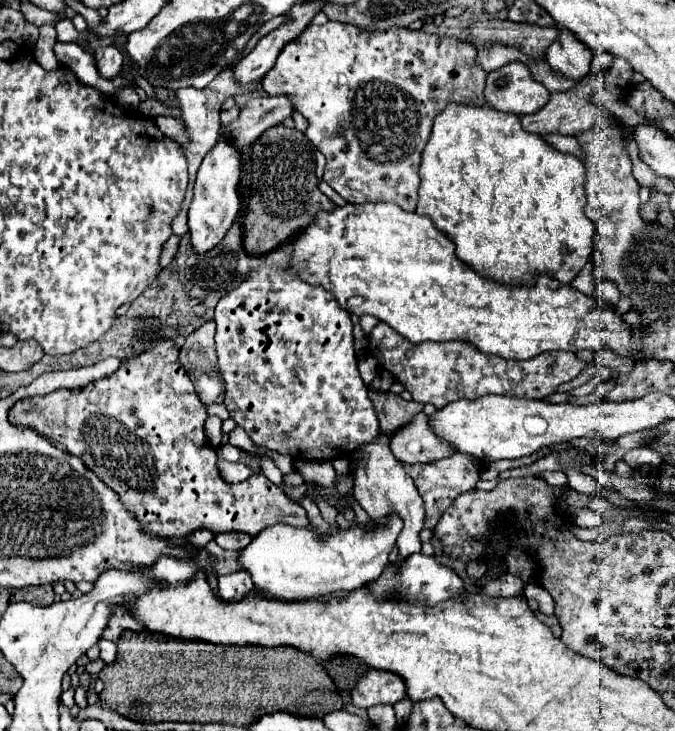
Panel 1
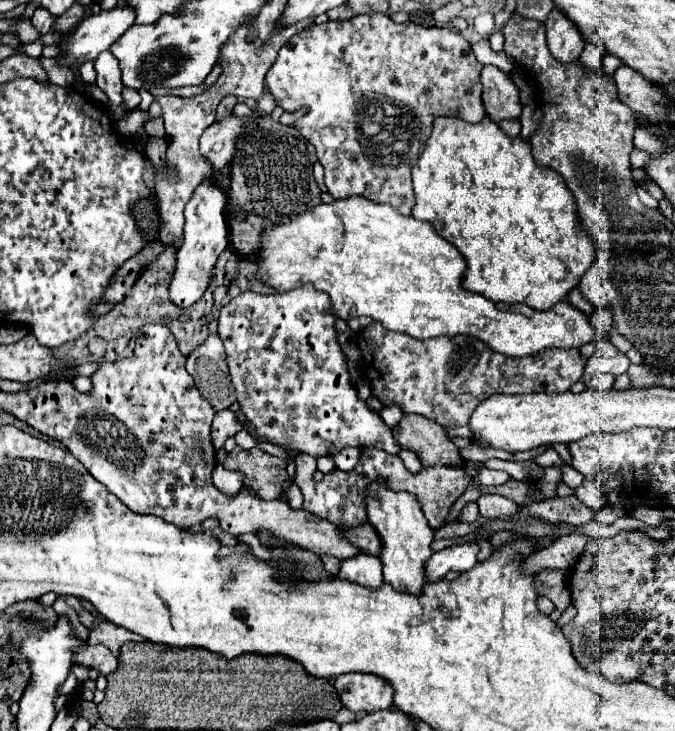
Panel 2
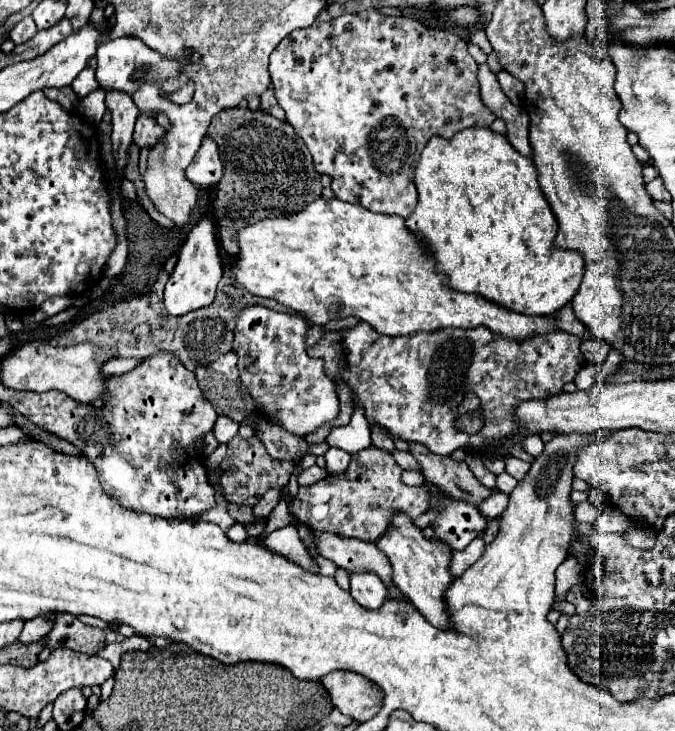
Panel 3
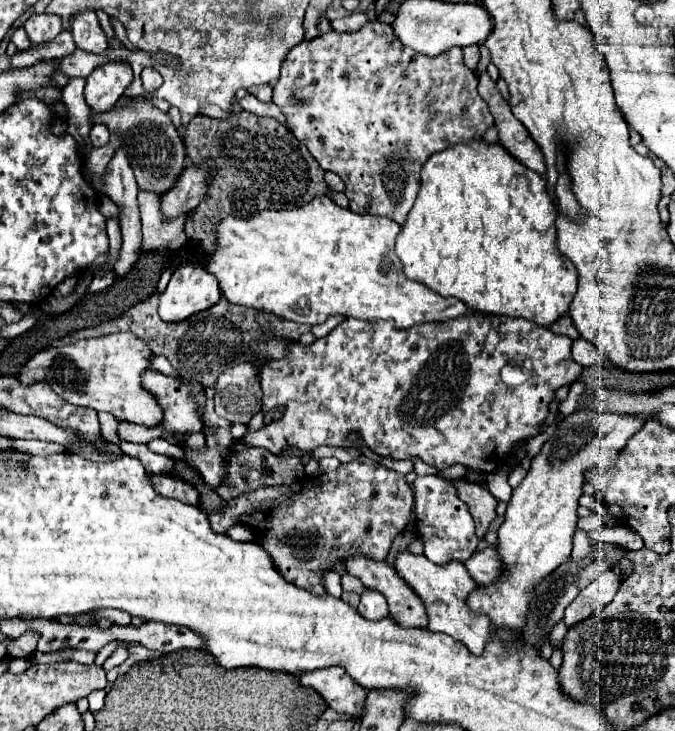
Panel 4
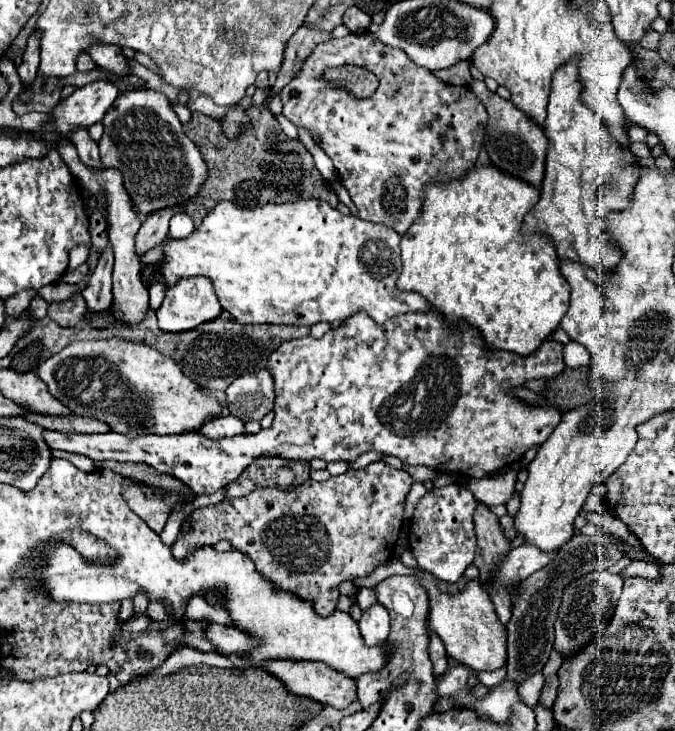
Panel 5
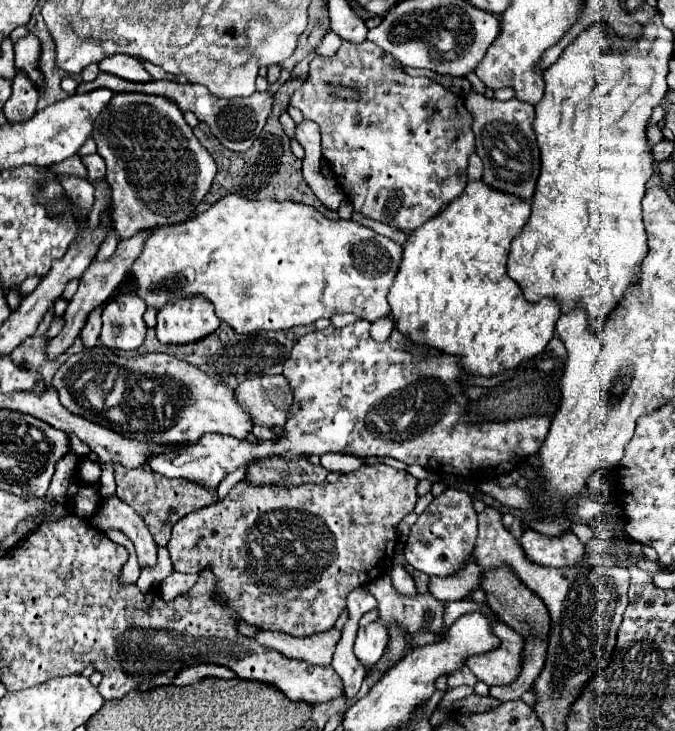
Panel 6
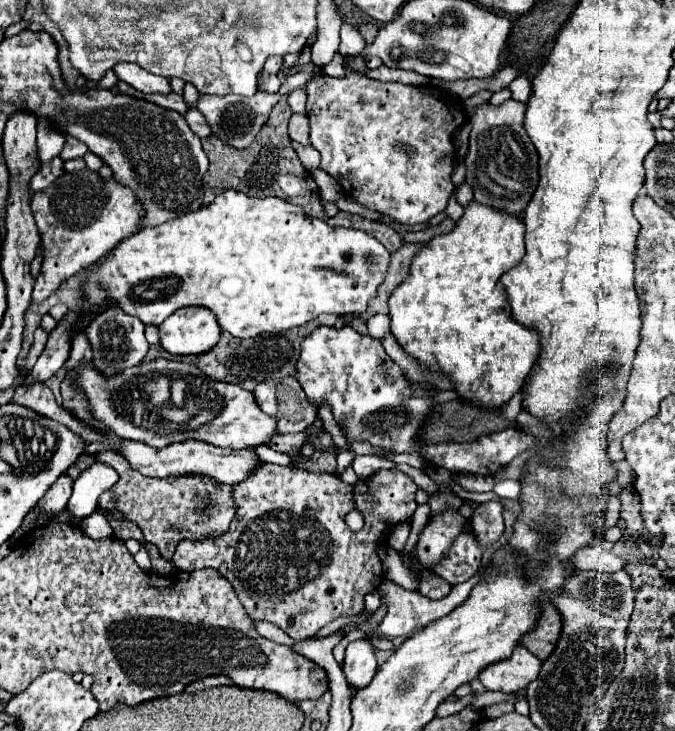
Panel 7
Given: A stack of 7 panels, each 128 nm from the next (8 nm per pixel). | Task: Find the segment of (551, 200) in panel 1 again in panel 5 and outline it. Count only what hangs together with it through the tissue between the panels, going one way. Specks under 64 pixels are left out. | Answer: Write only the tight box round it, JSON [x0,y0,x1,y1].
[398,166,570,354]

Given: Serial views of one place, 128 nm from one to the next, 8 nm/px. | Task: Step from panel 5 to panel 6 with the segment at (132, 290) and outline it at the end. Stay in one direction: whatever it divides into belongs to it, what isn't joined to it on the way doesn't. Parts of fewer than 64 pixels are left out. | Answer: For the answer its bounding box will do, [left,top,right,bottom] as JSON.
[100,294,146,350]

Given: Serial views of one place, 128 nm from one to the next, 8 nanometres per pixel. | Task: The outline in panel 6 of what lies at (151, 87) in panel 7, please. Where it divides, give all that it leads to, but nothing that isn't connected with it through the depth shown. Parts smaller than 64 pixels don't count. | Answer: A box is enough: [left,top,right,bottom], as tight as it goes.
[100,54,152,82]

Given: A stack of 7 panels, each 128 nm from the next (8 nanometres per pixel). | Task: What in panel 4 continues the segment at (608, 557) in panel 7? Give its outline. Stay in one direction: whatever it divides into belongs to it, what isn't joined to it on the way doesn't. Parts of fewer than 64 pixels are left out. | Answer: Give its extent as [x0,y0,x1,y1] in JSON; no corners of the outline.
[464,546,504,586]

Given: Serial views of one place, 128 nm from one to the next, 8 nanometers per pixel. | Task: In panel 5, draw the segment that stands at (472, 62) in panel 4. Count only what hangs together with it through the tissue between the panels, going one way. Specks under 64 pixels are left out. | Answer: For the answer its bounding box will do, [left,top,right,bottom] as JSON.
[434,62,472,86]

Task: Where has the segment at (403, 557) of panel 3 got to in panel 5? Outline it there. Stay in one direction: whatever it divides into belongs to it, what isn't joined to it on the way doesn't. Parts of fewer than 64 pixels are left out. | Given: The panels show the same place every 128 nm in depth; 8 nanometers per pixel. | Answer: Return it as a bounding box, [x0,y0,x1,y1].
[416,570,508,672]

